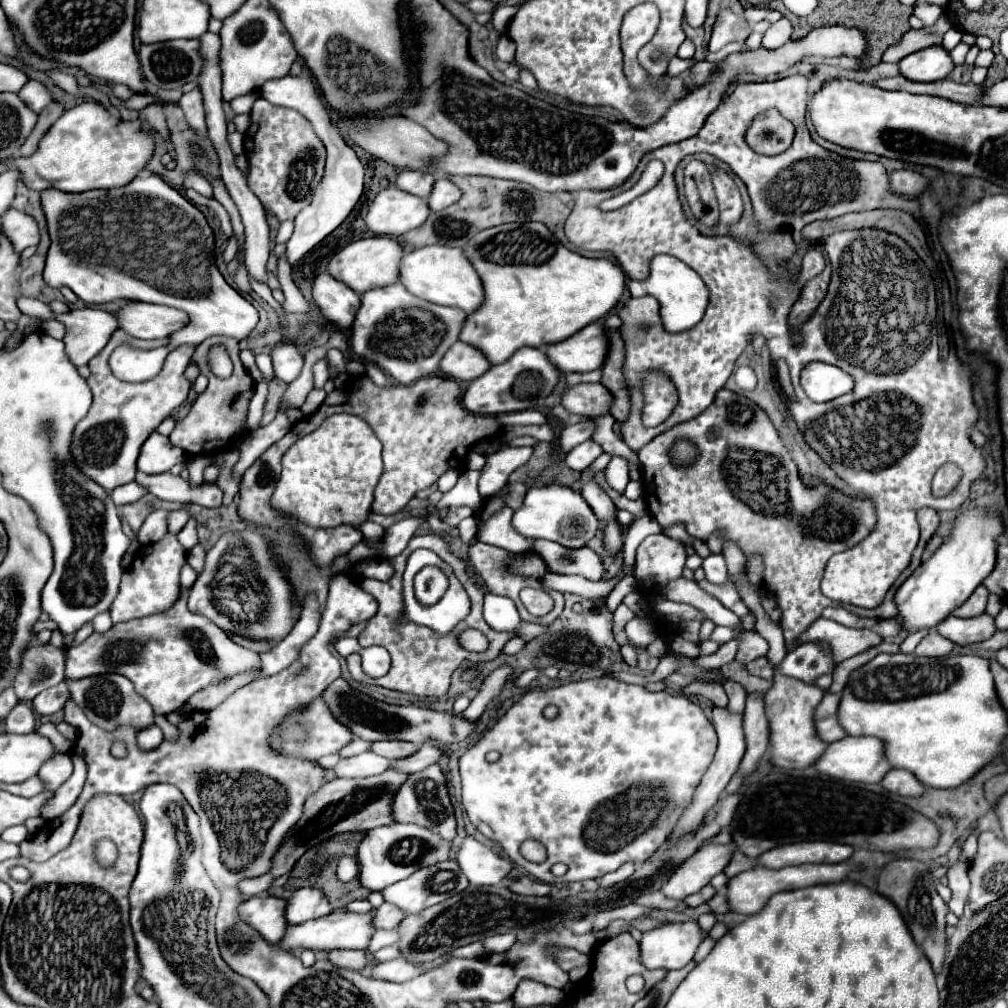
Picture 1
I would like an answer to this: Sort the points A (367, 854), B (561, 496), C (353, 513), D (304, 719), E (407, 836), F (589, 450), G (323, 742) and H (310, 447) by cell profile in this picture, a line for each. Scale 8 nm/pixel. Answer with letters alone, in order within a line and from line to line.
A E
B
C H
D G
F

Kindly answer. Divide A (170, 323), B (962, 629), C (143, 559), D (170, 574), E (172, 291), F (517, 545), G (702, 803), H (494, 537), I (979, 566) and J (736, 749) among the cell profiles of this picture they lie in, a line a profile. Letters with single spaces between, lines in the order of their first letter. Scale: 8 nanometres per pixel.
A
B
C D
E
F H
G J
I

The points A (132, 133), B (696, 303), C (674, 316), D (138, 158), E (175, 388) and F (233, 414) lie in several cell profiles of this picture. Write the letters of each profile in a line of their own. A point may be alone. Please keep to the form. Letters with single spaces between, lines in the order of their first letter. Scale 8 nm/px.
A D
B C
E
F

